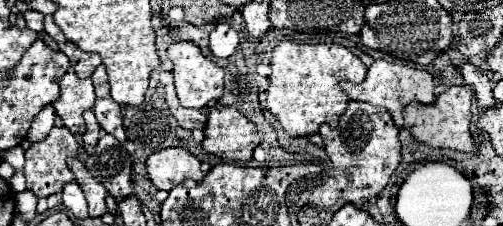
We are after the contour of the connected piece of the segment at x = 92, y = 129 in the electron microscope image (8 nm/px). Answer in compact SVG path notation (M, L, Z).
M93 110L83 112L83 118L85 118L85 124L87 124L87 130L83 134L83 144L85 144L87 154L91 154L93 148L95 148L95 144L97 144L97 140L99 140L99 136L101 136L101 126L97 124Z

